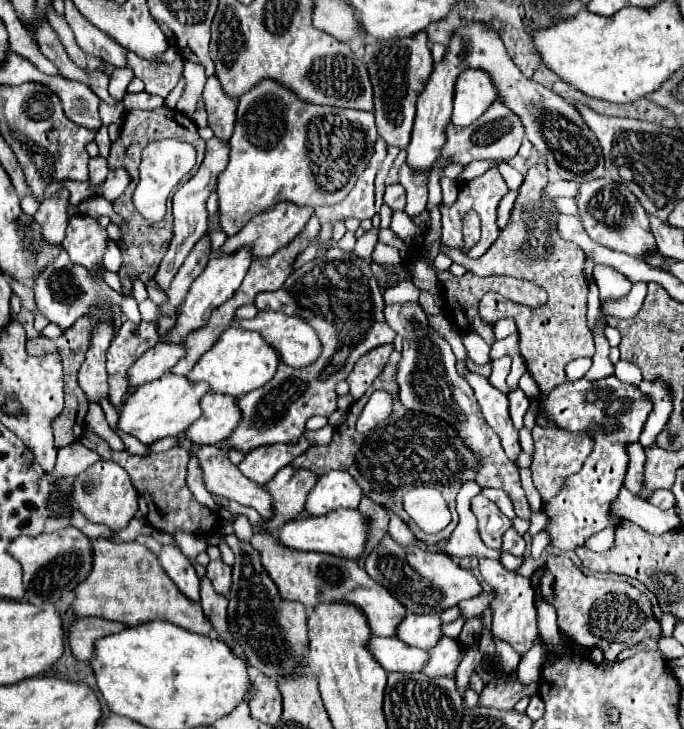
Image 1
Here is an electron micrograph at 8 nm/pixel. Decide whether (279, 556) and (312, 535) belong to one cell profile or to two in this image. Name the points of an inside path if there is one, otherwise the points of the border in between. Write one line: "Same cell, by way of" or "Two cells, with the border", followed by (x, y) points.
Two cells, with the border (275, 534), (279, 544), (288, 549), (329, 553), (330, 555), (336, 555), (336, 557), (357, 560)

